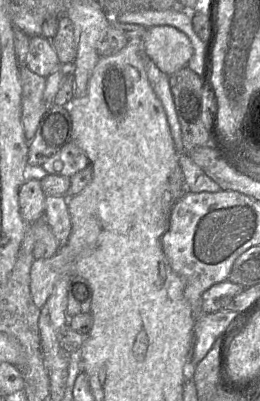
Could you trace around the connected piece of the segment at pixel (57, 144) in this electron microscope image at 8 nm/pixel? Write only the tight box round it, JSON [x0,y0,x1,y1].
[27,105,72,166]

